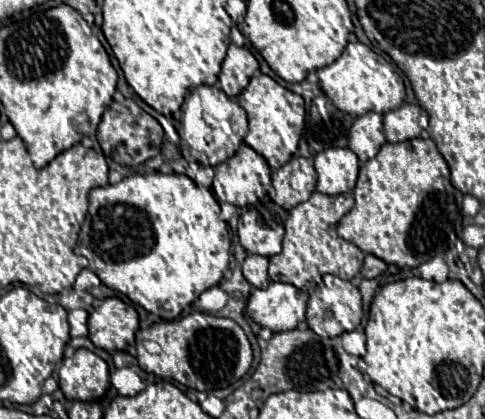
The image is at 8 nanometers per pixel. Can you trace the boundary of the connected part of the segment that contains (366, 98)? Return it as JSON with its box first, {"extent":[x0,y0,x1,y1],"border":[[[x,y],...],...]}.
{"extent":[318,42,404,116],"border":[[[362,42],[348,44],[336,62],[318,70],[318,78],[324,94],[334,102],[334,106],[352,116],[362,116],[366,112],[388,114],[404,104],[402,76],[388,60]]]}

